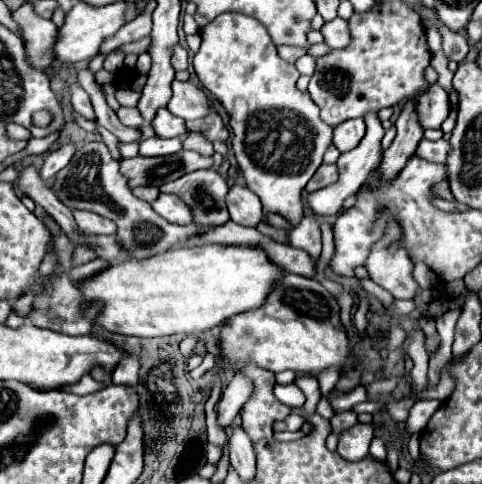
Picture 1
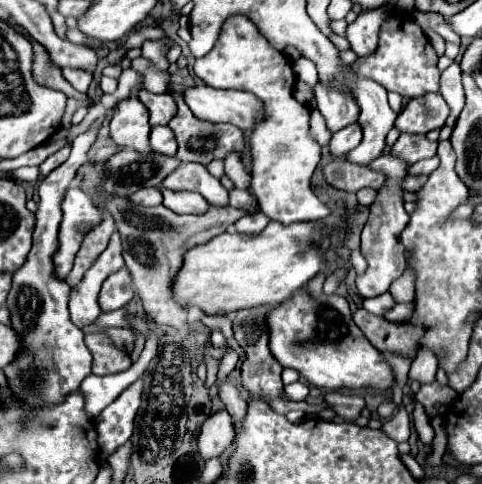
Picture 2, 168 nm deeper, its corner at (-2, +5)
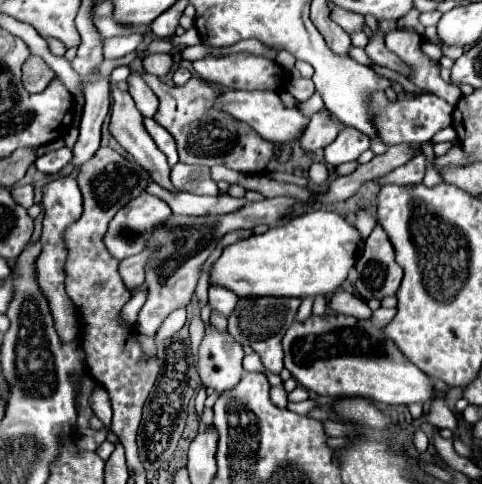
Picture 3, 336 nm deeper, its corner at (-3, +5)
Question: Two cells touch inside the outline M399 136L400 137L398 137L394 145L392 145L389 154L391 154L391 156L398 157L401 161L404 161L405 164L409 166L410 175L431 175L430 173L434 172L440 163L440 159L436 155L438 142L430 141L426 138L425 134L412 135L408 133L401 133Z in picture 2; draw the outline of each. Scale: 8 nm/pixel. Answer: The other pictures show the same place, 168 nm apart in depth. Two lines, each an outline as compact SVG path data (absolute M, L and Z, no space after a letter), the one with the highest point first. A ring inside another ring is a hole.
M401 133L399 136L389 154L398 157L408 166L437 154L438 142L430 141L425 134Z
M437 155L434 157L429 157L426 159L421 159L414 163L414 165L409 165L409 173L410 175L431 175L430 173L434 172L435 169L439 166L440 159Z

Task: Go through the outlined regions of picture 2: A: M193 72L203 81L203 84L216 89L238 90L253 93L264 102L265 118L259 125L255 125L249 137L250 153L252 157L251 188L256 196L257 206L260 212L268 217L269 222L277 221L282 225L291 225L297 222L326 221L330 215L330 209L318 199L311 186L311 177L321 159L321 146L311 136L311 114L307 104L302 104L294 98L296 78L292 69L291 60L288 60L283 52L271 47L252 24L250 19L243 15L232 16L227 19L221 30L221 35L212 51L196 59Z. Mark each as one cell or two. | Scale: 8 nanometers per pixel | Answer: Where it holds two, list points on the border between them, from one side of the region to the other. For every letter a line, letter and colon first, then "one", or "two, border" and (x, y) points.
A: one

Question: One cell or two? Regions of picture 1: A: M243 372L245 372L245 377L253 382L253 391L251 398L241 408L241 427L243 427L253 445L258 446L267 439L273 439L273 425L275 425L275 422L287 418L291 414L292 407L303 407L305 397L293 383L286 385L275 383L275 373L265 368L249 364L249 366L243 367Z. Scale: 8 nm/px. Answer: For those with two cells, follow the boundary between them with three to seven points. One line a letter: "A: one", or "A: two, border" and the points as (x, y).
A: two, border (275, 383), (272, 387), (274, 396), (291, 407)

